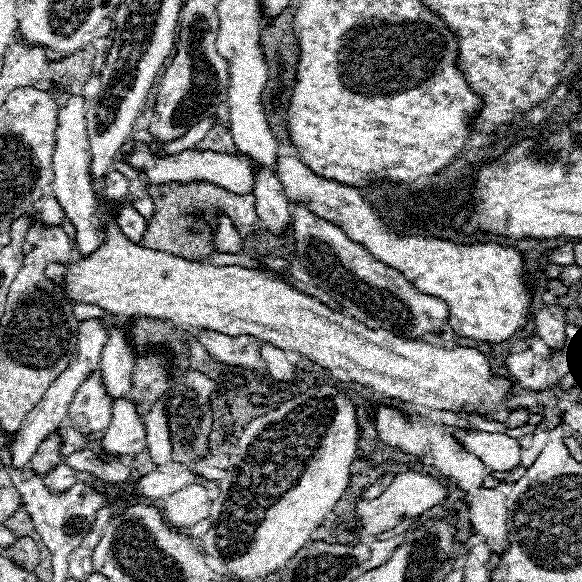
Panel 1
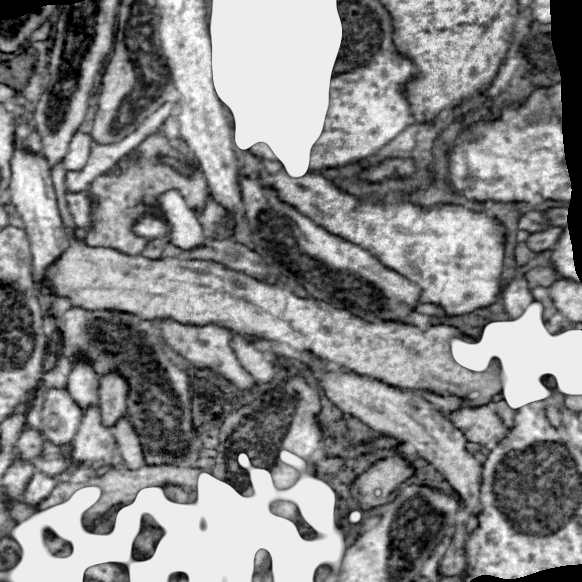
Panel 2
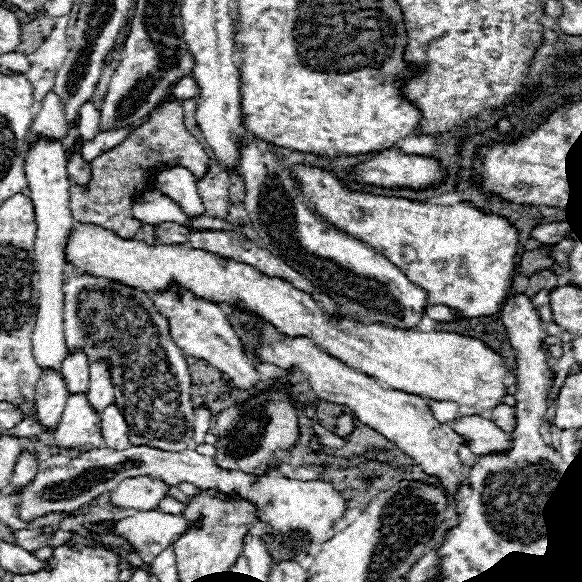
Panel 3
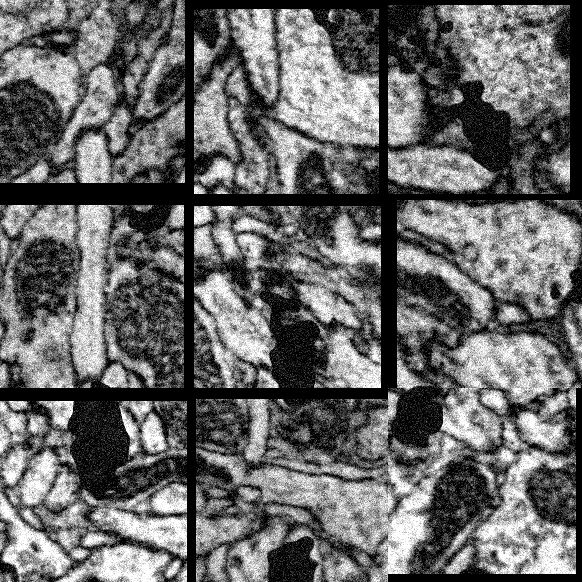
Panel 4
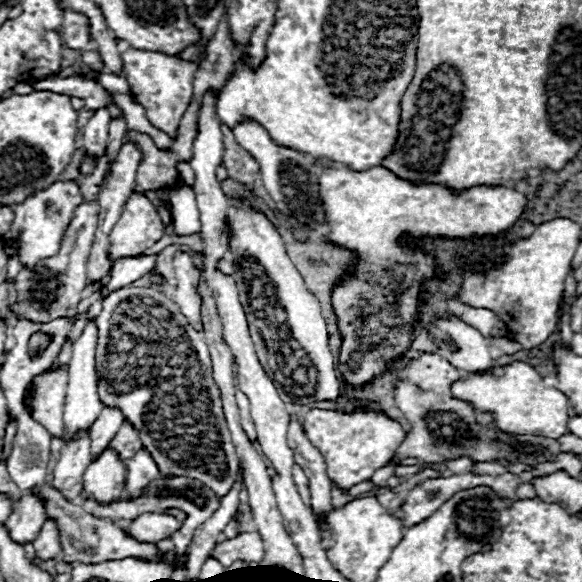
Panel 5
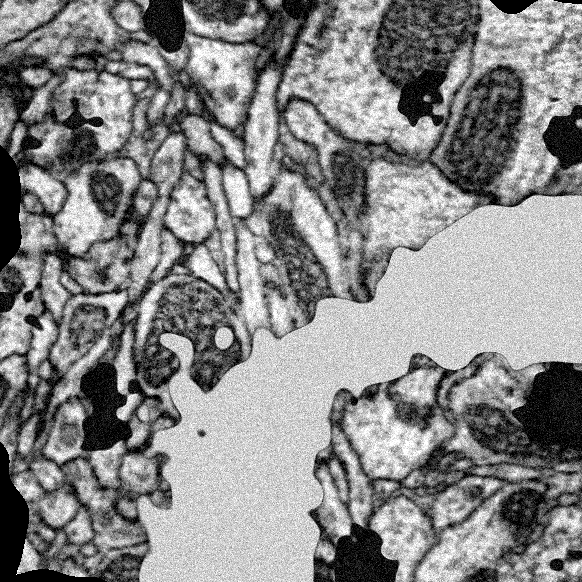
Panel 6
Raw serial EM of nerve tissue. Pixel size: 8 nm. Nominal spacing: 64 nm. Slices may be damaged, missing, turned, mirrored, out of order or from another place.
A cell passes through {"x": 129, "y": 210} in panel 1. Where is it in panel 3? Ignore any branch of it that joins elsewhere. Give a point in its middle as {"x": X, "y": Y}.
{"x": 80, "y": 174}

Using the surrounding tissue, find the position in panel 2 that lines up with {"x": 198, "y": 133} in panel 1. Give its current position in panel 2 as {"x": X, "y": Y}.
{"x": 148, "y": 127}

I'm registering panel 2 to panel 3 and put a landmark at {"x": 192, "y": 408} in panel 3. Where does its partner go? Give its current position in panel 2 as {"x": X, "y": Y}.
{"x": 202, "y": 424}

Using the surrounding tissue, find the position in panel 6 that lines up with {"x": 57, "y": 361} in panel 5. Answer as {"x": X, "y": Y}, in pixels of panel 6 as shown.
{"x": 102, "y": 341}

